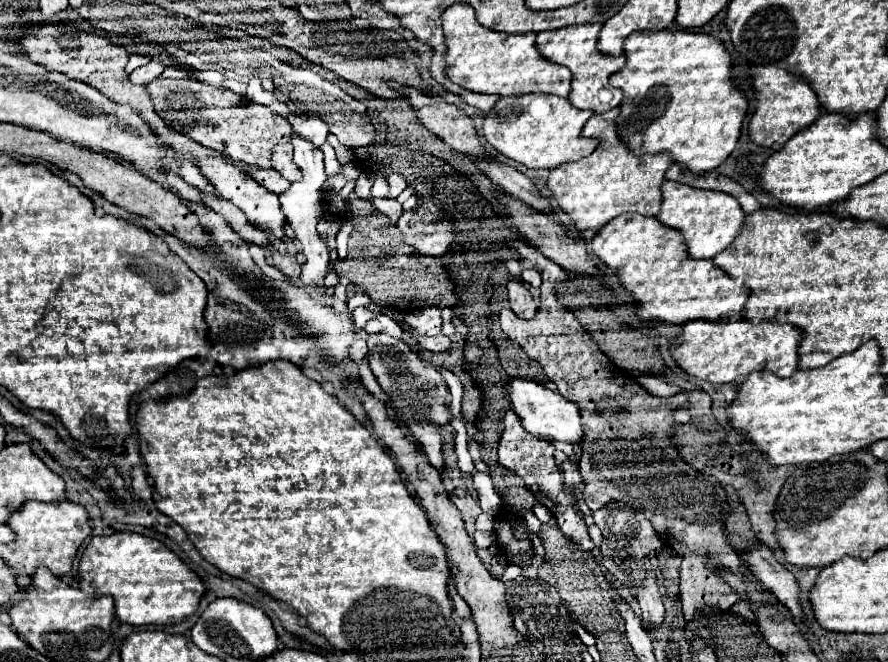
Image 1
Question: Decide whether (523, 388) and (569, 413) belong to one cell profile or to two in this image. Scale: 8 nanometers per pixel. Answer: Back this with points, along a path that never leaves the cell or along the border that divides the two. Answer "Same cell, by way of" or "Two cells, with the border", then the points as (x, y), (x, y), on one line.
Same cell, by way of (547, 401)

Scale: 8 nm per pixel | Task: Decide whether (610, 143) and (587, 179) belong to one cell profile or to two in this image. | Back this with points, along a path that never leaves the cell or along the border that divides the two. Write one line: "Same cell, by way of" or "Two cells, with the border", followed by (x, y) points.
Same cell, by way of (590, 180)

